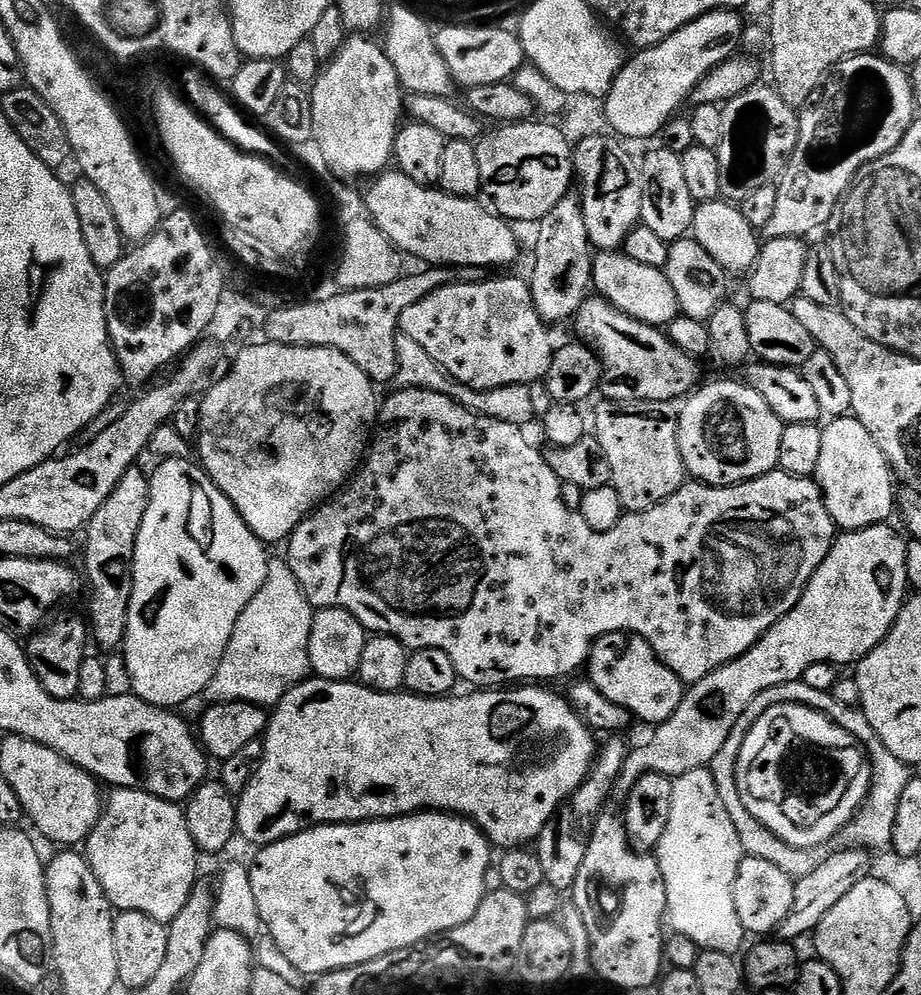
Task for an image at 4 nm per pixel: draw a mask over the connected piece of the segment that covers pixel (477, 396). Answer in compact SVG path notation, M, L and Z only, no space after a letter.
M403 338L396 341L396 359L398 365L398 376L400 372L400 384L413 388L426 388L429 392L441 392L446 398L454 403L461 404L466 410L477 412L480 416L489 416L498 422L506 422L517 426L525 426L532 420L536 412L536 400L532 397L533 389L527 384L515 384L514 386L498 386L494 390L474 390L462 382L452 379L448 373L443 372L440 367L418 346L418 342Z

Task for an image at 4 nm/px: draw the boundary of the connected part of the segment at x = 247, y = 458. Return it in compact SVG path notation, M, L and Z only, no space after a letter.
M263 342L252 344L244 348L236 356L232 369L224 377L217 379L203 393L200 406L200 427L198 441L200 440L199 463L210 479L226 494L226 498L238 510L238 514L246 522L246 526L254 535L263 540L265 545L273 546L279 542L287 541L292 531L305 520L315 509L319 508L325 500L336 495L341 488L349 483L350 477L357 471L362 457L370 443L374 432L374 425L378 419L378 399L376 400L377 385L364 373L346 354L333 348L287 348L281 344Z

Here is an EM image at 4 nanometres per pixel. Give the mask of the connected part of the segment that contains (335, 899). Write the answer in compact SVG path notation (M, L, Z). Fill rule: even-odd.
M412 812L409 816L391 816L388 820L362 820L347 824L317 824L304 831L282 838L273 844L263 845L260 852L250 860L248 873L250 886L254 886L254 902L258 902L258 914L261 925L272 935L276 948L288 959L292 968L305 972L311 978L325 976L327 972L337 972L343 968L353 968L359 964L370 962L374 958L382 958L391 952L403 953L404 948L412 948L431 936L443 937L452 928L462 926L462 922L470 922L474 918L474 910L483 902L486 895L483 882L488 867L494 864L493 845L489 844L484 833L470 820L463 816L453 816L451 812Z

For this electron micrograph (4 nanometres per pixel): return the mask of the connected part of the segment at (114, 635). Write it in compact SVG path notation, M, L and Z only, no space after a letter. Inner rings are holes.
M133 466L126 470L122 482L114 486L114 494L98 506L98 514L90 518L88 527L83 529L84 572L86 584L92 587L88 596L87 623L90 625L90 640L100 648L112 652L121 647L128 625L128 607L132 593L132 559L134 546L138 542L138 530L148 505L149 477ZM88 575L88 580L87 576Z

